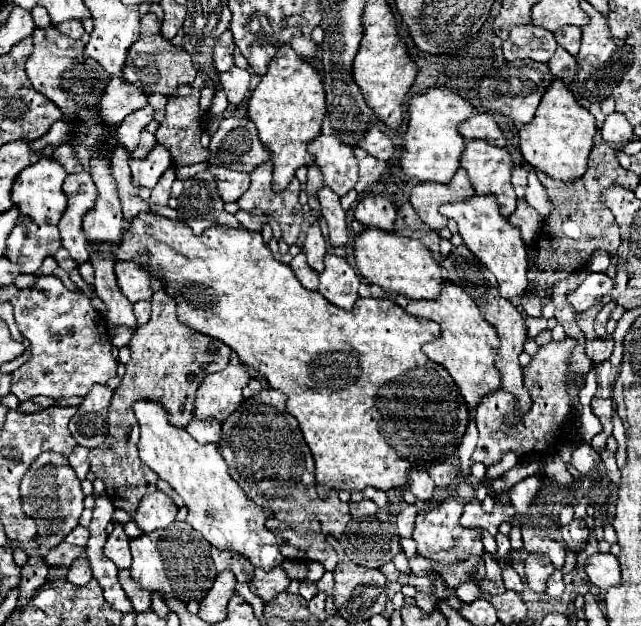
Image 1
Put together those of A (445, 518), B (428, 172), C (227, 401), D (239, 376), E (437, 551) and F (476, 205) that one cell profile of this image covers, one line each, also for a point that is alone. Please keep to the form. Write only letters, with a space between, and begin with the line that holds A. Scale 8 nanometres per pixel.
A E
B
C D
F

